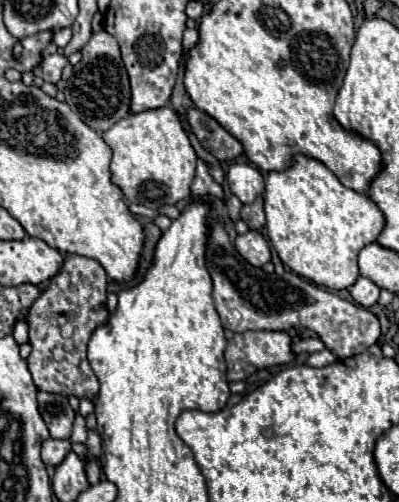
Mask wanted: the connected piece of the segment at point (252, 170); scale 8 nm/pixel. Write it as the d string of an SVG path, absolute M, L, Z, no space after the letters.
M234 163L228 169L228 185L232 193L242 203L252 203L260 193L264 193L264 177L262 173L250 163Z

